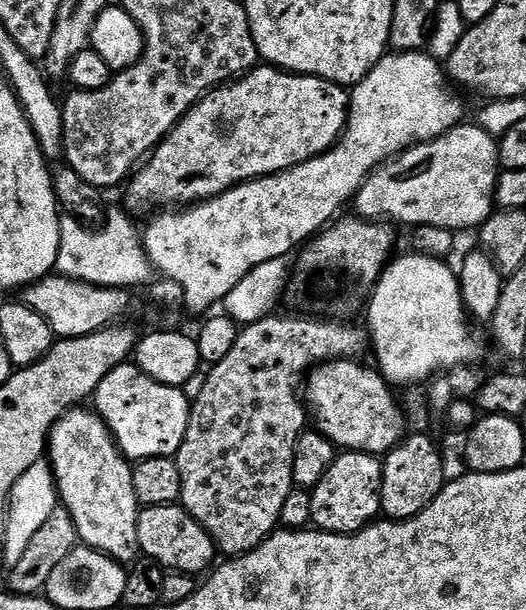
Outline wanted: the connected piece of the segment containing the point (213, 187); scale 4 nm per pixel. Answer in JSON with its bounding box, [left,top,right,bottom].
[127,66,349,213]

